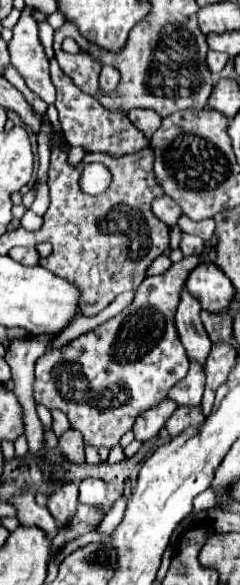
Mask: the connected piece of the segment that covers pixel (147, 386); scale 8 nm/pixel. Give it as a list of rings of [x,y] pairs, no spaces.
[[[188,256],[182,258],[178,264],[172,264],[160,276],[146,276],[140,288],[136,290],[134,302],[126,310],[100,324],[92,332],[70,340],[66,346],[52,348],[44,356],[40,356],[36,360],[34,400],[50,410],[60,408],[68,416],[72,426],[76,426],[82,432],[84,440],[94,444],[96,448],[112,448],[114,444],[118,444],[122,434],[134,426],[136,416],[142,410],[148,410],[156,406],[162,398],[166,398],[168,390],[176,382],[180,382],[188,372],[188,356],[176,332],[174,312],[180,302],[180,290],[184,286],[184,280],[198,264],[198,256]]]

